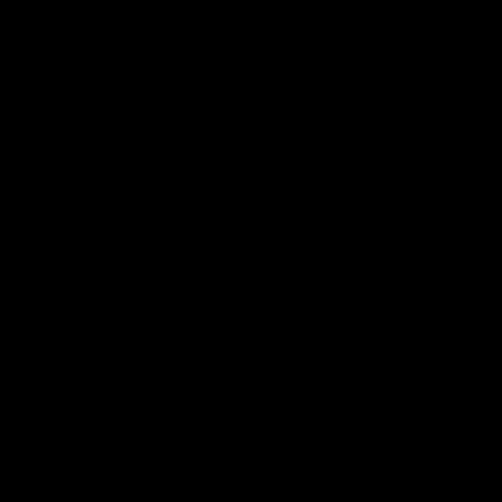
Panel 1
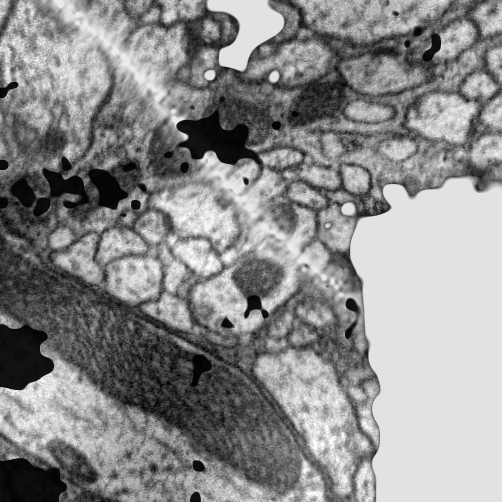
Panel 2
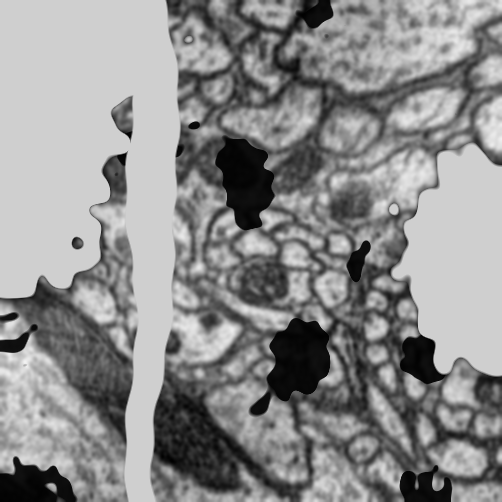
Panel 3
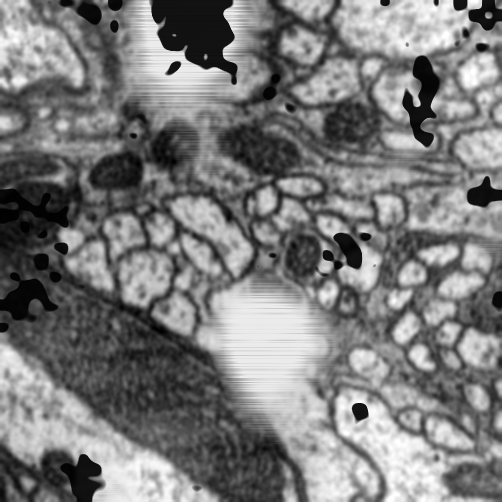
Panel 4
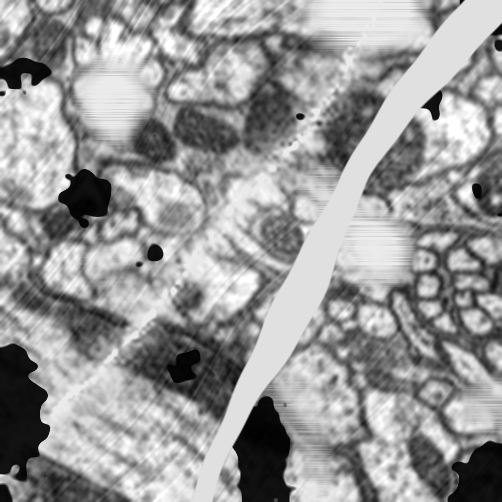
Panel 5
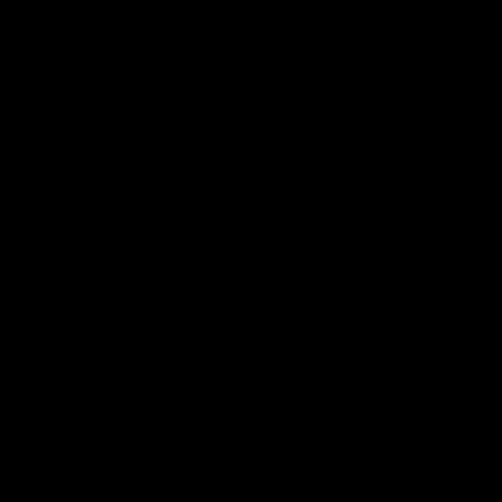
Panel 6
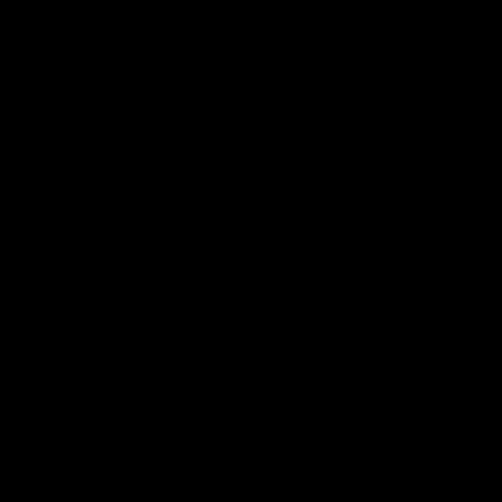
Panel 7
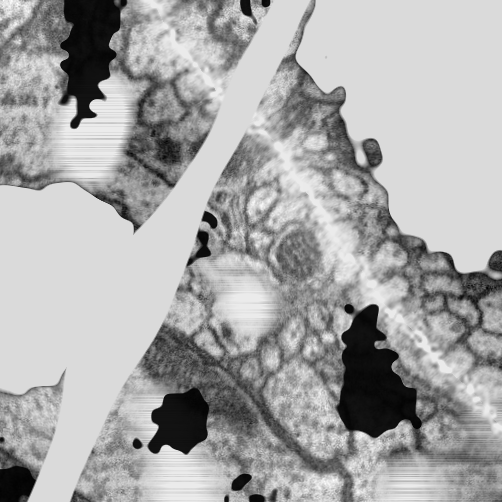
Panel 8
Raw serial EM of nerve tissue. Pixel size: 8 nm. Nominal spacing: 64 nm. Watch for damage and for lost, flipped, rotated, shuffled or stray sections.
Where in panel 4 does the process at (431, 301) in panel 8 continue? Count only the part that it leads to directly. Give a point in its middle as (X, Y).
(446, 336)

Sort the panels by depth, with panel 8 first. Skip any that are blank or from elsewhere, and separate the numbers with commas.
8, 5, 3, 2, 4

